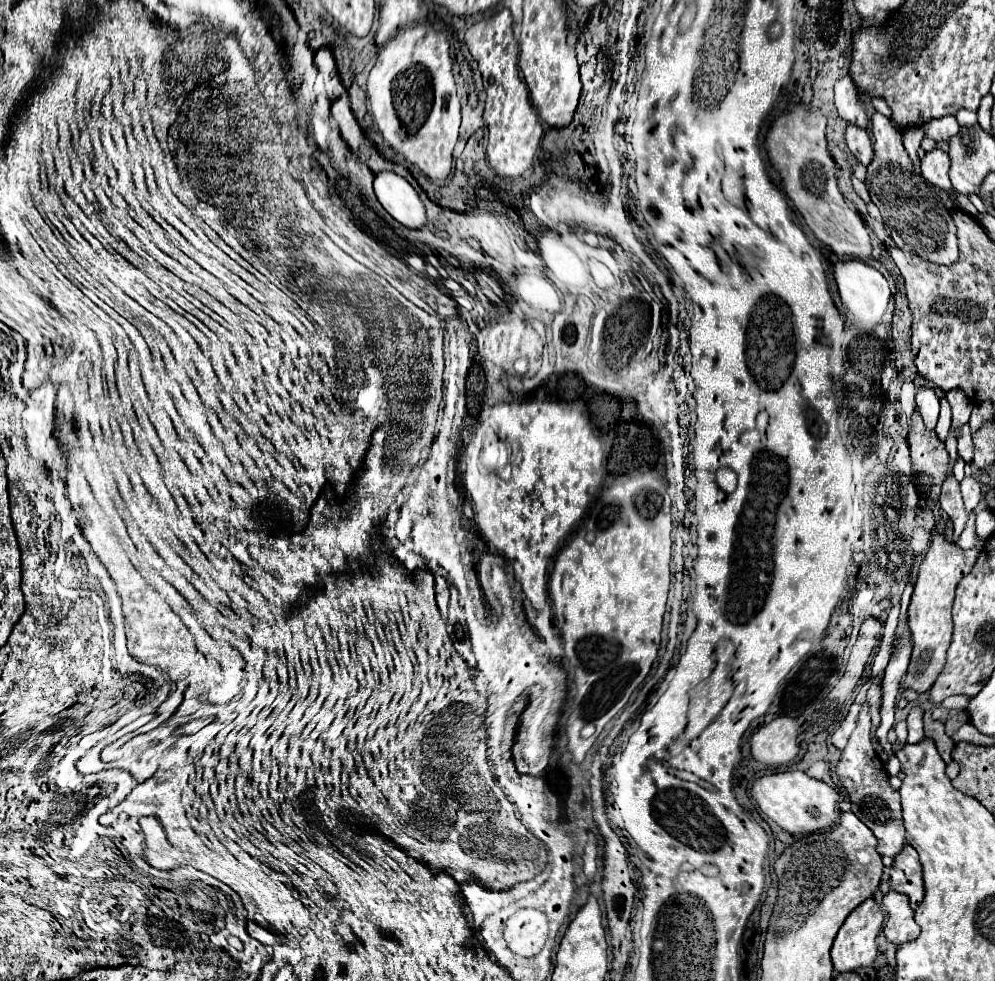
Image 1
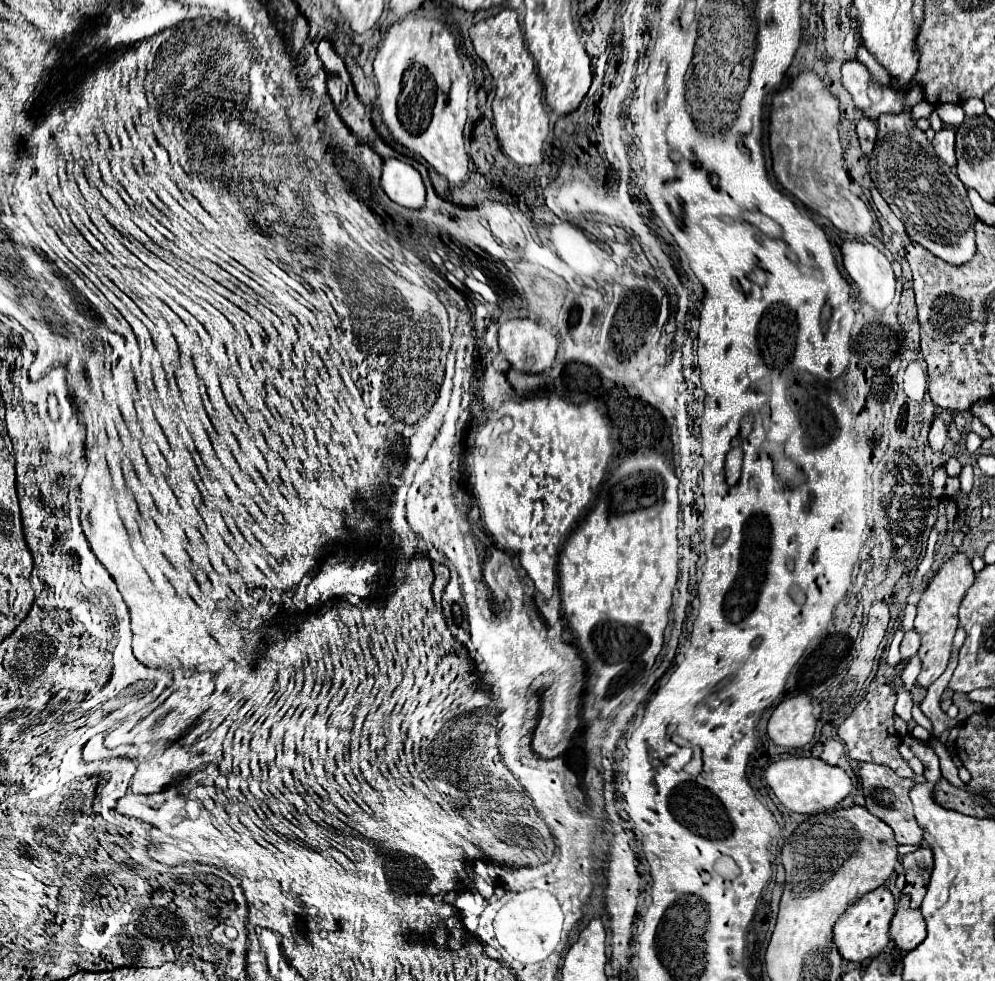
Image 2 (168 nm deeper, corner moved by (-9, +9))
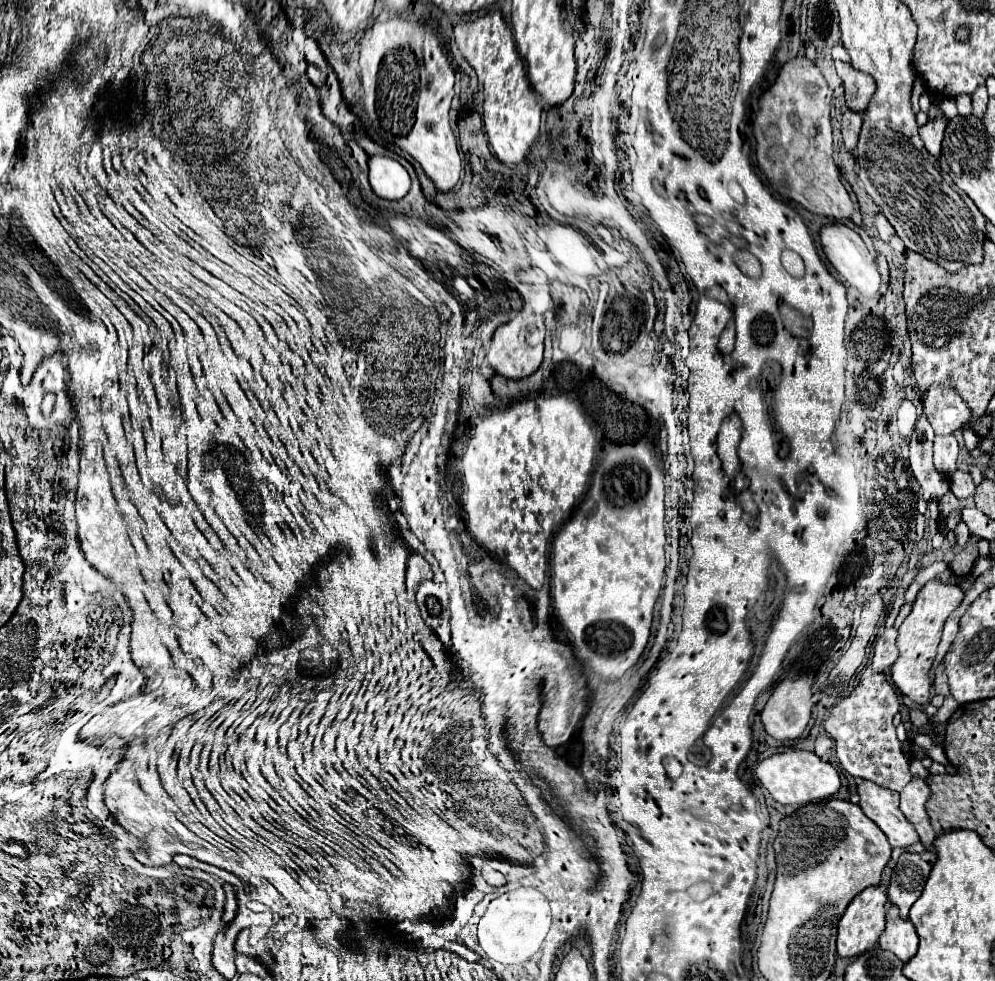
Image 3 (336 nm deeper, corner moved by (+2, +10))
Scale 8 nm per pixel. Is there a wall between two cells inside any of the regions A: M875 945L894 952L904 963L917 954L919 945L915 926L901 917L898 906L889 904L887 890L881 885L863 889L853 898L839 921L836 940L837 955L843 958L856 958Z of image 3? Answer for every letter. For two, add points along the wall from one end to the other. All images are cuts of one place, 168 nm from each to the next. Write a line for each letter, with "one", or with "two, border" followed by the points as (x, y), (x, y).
A: two, border (888, 903), (885, 909), (885, 926), (880, 933), (878, 944)

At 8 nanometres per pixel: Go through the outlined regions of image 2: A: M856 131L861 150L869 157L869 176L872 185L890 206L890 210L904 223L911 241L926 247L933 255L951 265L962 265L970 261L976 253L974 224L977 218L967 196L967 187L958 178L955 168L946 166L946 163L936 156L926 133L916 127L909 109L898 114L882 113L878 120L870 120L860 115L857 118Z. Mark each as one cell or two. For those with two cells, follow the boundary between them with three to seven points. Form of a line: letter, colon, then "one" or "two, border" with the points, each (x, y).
A: two, border (877, 120), (876, 137), (870, 156)

